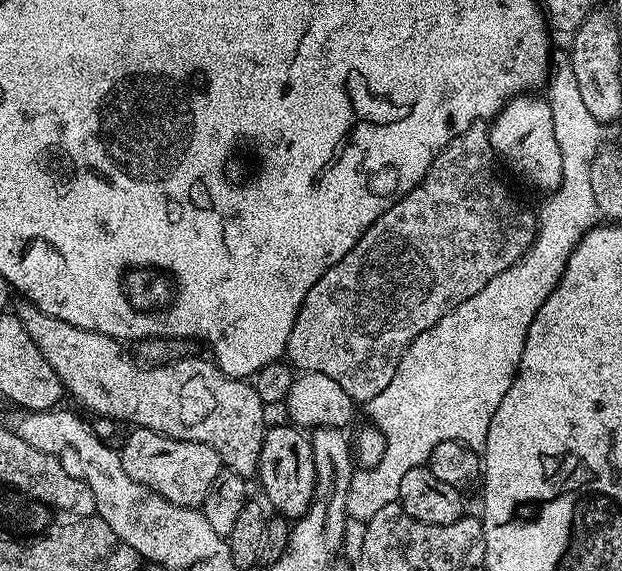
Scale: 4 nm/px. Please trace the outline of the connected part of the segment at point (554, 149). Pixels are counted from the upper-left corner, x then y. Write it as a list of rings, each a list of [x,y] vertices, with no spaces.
[[[541,95],[510,97],[492,118],[488,126],[493,151],[525,181],[537,189],[552,191],[563,179],[563,157],[559,155],[559,142],[555,139],[555,123],[551,123],[551,107]]]

